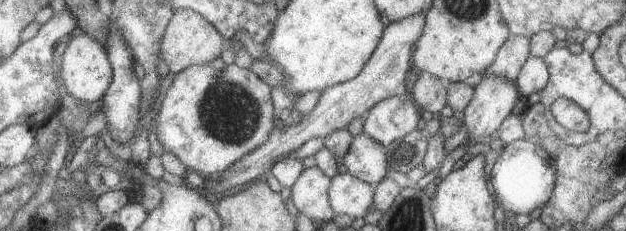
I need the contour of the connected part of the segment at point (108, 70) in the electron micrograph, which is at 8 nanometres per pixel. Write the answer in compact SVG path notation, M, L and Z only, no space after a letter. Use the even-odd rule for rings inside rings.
M79 31L75 33L74 38L69 42L68 48L63 54L61 68L62 81L68 92L76 98L89 103L96 102L100 98L104 99L115 75L106 44L88 33Z

